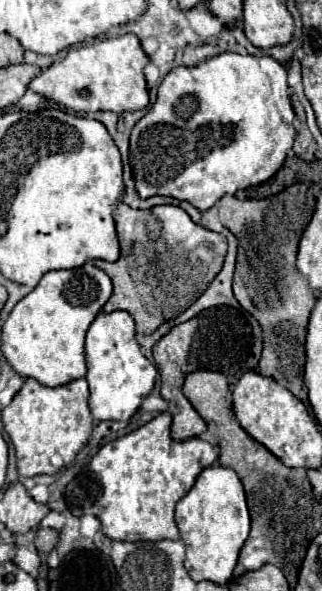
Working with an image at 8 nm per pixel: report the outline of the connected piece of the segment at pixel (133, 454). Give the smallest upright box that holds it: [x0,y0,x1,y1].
[65,412,217,542]

